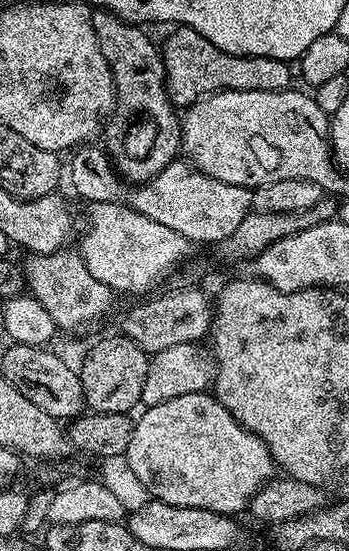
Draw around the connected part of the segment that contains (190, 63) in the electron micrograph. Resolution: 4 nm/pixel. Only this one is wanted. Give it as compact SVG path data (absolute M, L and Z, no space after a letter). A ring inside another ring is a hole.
M176 26L172 31L175 32L161 43L161 54L167 74L167 94L176 108L186 109L215 91L286 91L292 86L288 60L225 53L225 49L217 49L213 41L205 41L193 29Z

